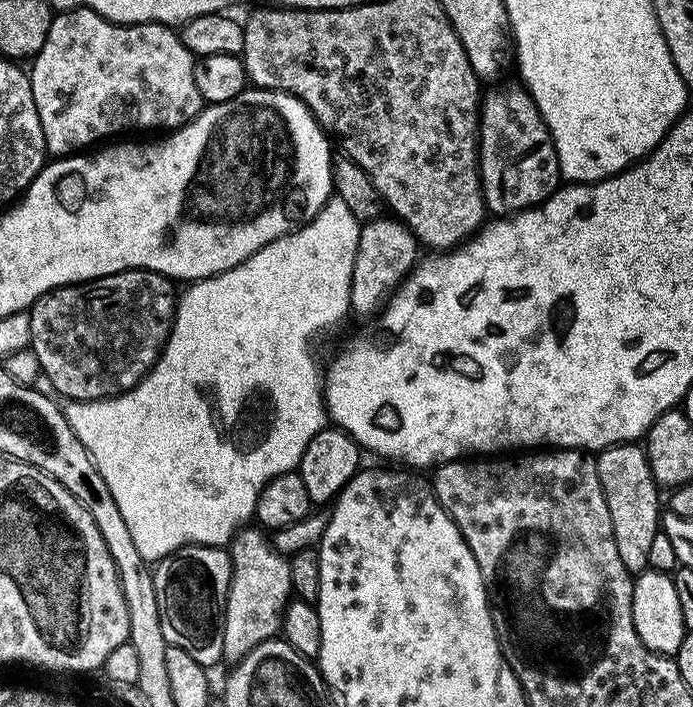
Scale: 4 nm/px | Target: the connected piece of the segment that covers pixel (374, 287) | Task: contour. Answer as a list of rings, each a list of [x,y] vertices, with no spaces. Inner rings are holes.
[[[395,218],[369,220],[360,229],[358,250],[354,258],[352,285],[350,286],[350,308],[360,316],[372,316],[383,309],[387,299],[404,281],[404,277],[416,267],[418,241],[416,235]]]

